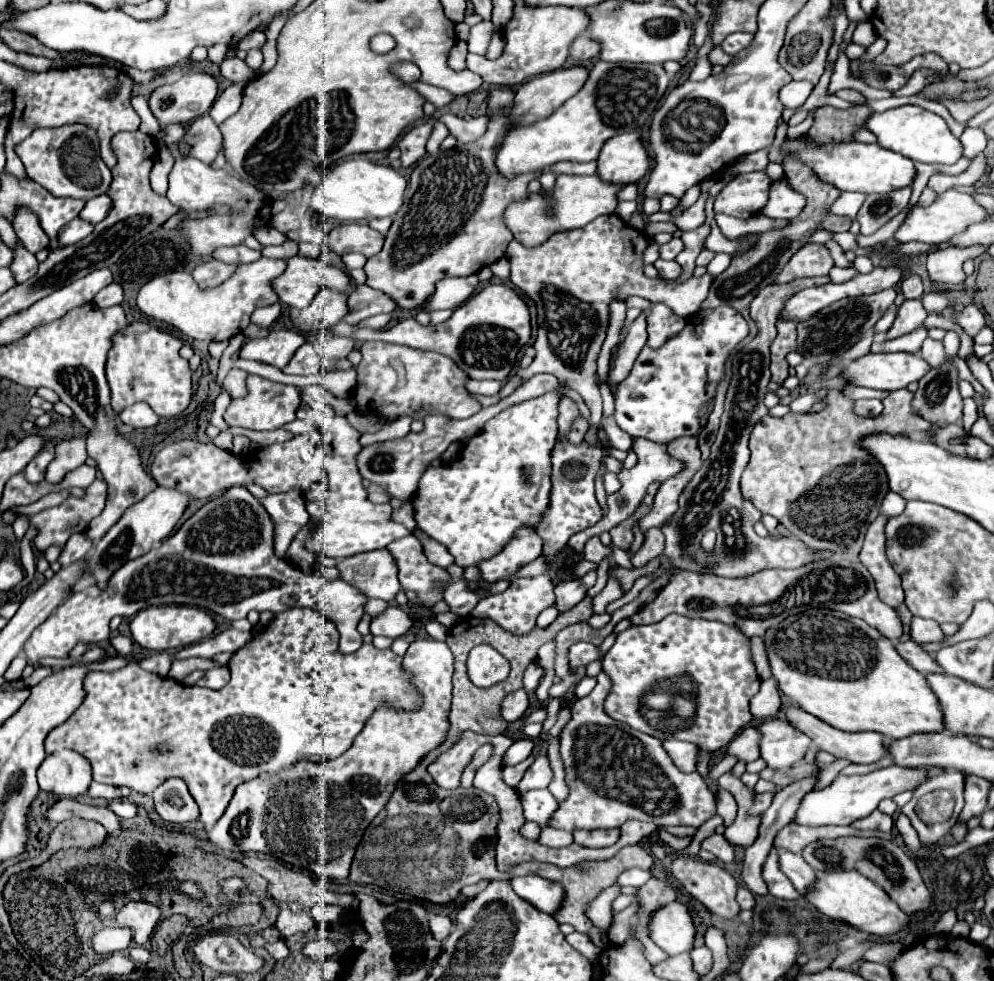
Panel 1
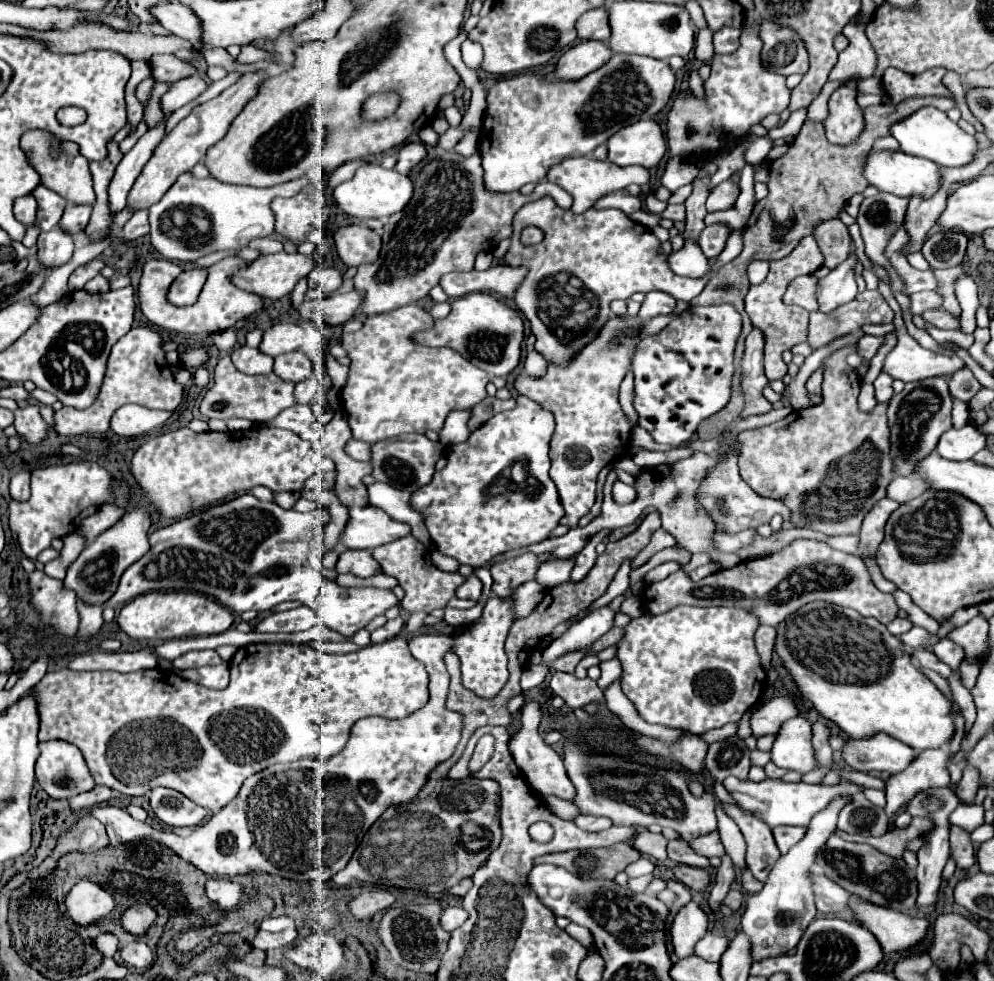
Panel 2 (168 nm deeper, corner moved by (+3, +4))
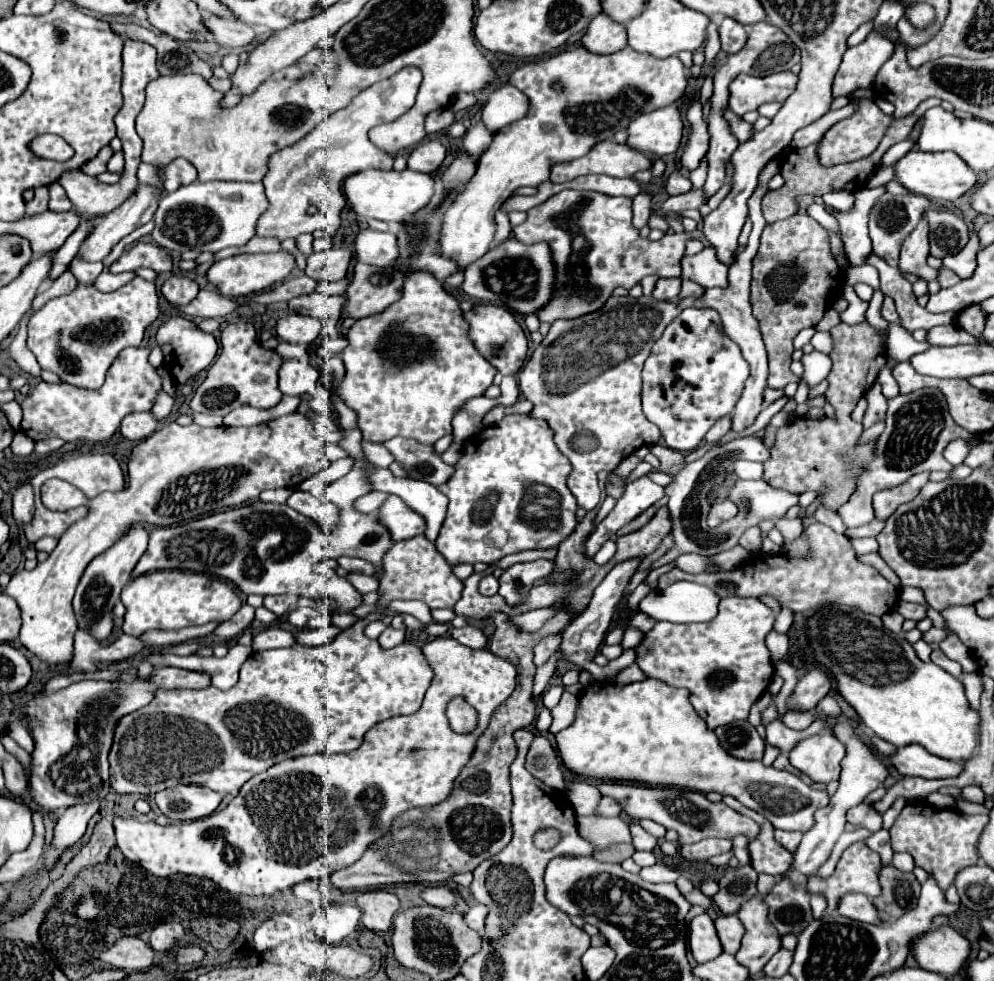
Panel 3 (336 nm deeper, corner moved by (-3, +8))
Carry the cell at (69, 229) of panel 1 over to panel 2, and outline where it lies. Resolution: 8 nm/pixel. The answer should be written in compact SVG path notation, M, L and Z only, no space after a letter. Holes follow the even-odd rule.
M53 228L49 232L41 232L37 238L37 258L41 264L55 268L71 260L73 250L75 250L75 236L69 234L67 230Z

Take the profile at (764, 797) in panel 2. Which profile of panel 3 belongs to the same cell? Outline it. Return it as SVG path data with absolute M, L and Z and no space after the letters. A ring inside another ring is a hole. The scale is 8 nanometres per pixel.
M647 678L643 682L631 682L627 686L617 686L615 682L593 682L579 694L577 714L571 726L555 734L559 756L569 772L585 780L601 782L635 782L643 786L677 786L697 792L719 792L723 796L733 796L751 810L761 812L779 830L807 832L815 824L813 814L825 808L829 802L827 792L819 792L803 784L803 780L791 772L777 770L773 766L763 766L761 760L747 762L741 758L731 758L719 744L713 730L695 714L689 692L683 688L667 686L665 682Z

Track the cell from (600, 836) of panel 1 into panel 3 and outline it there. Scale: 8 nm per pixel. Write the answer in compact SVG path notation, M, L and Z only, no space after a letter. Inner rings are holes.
M603 796L603 798L601 798L601 804L599 804L599 812L601 812L603 816L619 816L619 814L621 814L621 806L619 806L613 798Z

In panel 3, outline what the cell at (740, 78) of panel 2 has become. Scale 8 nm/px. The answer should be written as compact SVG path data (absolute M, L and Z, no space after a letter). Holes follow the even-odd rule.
M791 71L769 74L769 76L747 76L739 74L729 90L729 108L737 116L749 110L757 110L765 102L785 102L797 86L797 74Z

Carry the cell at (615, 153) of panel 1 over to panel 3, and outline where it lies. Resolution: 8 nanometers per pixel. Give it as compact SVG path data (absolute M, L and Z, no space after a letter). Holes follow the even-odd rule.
M677 104L663 106L651 114L643 114L629 124L627 144L641 152L657 156L677 152L683 136L683 120Z

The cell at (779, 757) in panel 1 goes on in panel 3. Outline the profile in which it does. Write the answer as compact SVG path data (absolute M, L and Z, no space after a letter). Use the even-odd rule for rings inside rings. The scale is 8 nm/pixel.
M821 732L801 740L789 754L791 764L815 782L837 780L843 758L845 746L831 732Z

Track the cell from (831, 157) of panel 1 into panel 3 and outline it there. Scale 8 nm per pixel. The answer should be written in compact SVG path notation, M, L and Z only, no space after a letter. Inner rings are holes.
M911 150L895 164L895 176L907 190L911 190L915 194L923 194L923 196L935 198L935 200L949 200L949 202L967 194L977 182L975 172L955 152L931 154L931 152Z

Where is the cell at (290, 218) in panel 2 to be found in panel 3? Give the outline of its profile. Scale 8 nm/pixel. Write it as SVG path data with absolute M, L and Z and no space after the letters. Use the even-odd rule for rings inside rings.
M405 66L399 74L387 80L379 80L367 90L359 92L349 106L329 114L307 138L301 138L295 146L287 146L267 160L267 174L263 176L265 196L269 206L265 214L259 216L257 236L277 238L279 242L287 238L297 238L305 232L315 232L317 228L333 236L341 226L341 210L347 200L343 194L343 182L351 174L381 168L393 168L393 154L375 148L369 142L367 132L373 126L393 122L405 114L415 104L415 94L421 84L421 70L415 66Z

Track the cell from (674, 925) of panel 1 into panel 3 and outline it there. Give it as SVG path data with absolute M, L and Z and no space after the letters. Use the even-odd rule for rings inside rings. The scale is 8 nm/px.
M709 914L695 916L689 926L689 948L697 962L709 962L723 952L723 946L713 930L713 920Z

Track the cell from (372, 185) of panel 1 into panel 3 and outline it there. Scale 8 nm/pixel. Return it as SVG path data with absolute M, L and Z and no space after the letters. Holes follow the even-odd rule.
M365 170L347 178L345 196L353 210L363 218L377 218L383 222L407 222L421 208L425 208L435 194L433 174L423 174L415 170Z

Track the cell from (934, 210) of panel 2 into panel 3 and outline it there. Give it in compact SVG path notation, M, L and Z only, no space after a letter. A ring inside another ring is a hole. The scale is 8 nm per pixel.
M921 218L917 228L909 234L909 238L901 246L899 270L905 274L915 274L927 281L936 280L939 270L929 267L929 238L927 238L927 222Z

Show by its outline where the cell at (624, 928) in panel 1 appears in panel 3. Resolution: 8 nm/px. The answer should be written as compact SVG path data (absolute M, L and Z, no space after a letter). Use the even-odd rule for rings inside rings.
M694 889L690 893L684 895L685 898L693 905L700 905L707 912L711 907L710 899L705 896L700 890Z

